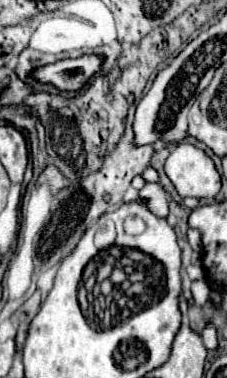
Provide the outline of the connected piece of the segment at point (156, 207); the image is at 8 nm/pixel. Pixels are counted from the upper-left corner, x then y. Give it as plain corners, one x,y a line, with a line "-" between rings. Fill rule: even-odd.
145,183
139,197
147,199
147,205
155,215
167,217
167,193
159,183

